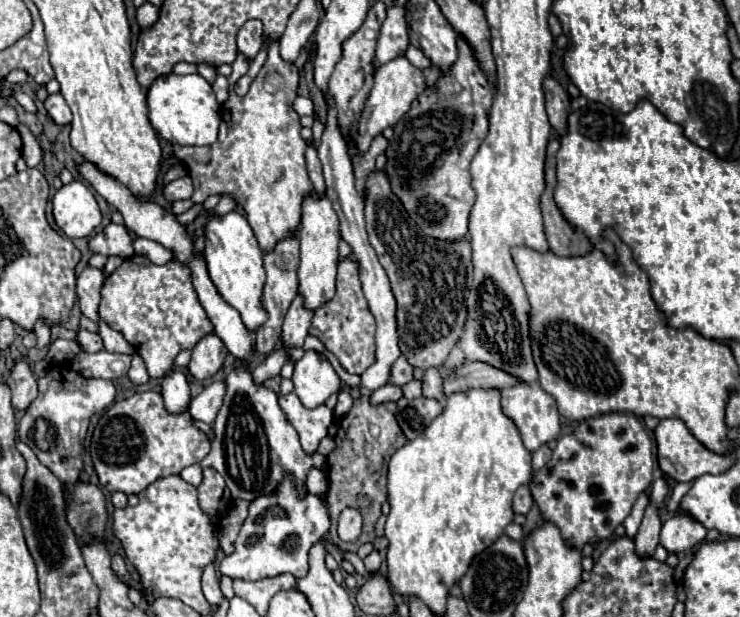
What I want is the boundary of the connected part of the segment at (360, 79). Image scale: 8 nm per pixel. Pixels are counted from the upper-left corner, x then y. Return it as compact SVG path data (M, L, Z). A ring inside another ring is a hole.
M382 2L374 4L368 10L368 16L364 20L364 24L360 26L360 30L348 38L348 42L344 42L344 54L342 60L336 64L336 70L332 74L332 82L330 82L330 94L336 98L336 106L340 110L340 128L342 132L352 130L352 134L356 134L356 122L360 120L360 110L364 108L364 102L370 94L372 88L372 78L374 78L374 66L372 66L372 58L374 58L374 50L376 50L376 40L380 34L380 26L386 18L386 8Z

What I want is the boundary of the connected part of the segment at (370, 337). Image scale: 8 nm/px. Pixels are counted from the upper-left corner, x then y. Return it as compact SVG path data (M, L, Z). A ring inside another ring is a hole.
M344 258L338 264L338 278L336 278L336 296L328 306L322 306L314 312L310 334L316 336L326 350L330 350L342 368L350 374L364 374L366 368L370 368L376 362L376 346L374 346L374 332L376 332L376 320L372 318L372 312L368 310L368 302L362 294L362 286L358 280L358 266L352 258Z

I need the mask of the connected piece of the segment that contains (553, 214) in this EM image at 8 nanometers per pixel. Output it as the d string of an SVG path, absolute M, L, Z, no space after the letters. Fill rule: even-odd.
M552 140L548 144L546 152L546 190L542 194L542 216L544 216L544 230L550 244L550 250L556 256L586 256L592 252L588 240L578 234L562 216L554 202L554 186L556 186L556 152L558 152L558 140Z

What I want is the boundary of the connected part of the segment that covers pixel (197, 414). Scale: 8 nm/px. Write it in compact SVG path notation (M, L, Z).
M212 382L208 384L190 404L190 414L194 420L202 420L206 424L214 424L214 418L222 406L226 392L224 382Z

